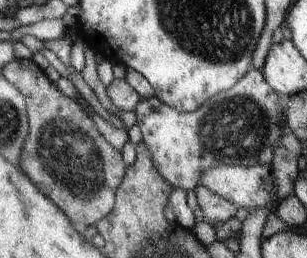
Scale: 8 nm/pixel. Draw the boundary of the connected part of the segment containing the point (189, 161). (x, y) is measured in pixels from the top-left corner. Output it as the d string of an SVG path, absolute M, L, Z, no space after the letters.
M257 68L249 71L226 90L214 93L195 111L178 112L160 102L156 96L140 99L135 106L136 124L142 133L141 143L147 150L155 171L168 186L193 191L197 186L199 174L207 168L224 166L251 167L252 165L270 164L274 149L281 139L285 99L281 98L266 83Z

